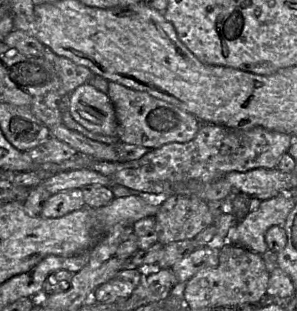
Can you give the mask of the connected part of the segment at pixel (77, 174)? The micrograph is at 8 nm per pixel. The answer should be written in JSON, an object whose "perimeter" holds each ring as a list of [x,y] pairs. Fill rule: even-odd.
{"perimeter":[[[90,169],[58,172],[45,177],[41,183],[51,194],[76,188],[82,189],[91,184],[111,187],[115,183],[109,177]]]}

